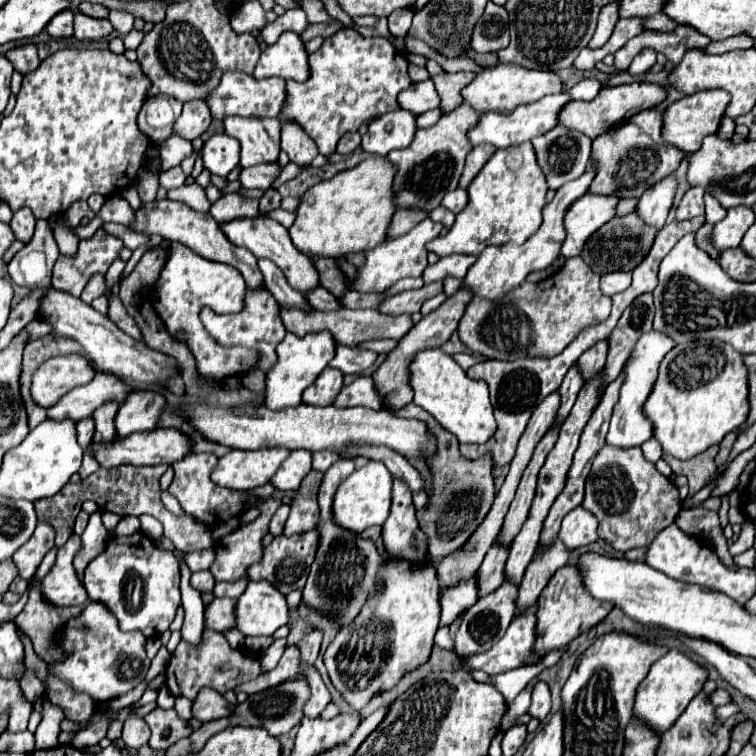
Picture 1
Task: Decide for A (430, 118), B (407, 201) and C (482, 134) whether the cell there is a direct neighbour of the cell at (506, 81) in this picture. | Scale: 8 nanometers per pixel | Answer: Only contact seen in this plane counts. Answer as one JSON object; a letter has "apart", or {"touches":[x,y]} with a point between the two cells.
{"A":"apart","B":{"touches":[473,108]},"C":{"touches":[524,103]}}

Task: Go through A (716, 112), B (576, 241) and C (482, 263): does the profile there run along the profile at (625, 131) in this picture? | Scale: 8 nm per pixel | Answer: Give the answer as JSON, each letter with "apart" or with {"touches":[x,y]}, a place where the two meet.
{"A":{"touches":[665,140]},"B":{"touches":[603,195]},"C":{"touches":[593,176]}}

